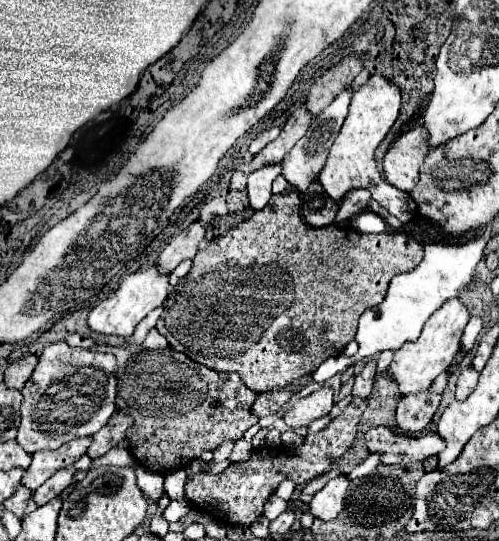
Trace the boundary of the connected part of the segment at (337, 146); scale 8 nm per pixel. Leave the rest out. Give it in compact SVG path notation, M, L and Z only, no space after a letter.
M380 74L370 76L368 82L354 92L350 112L344 120L344 126L342 126L338 138L334 140L334 144L330 148L328 160L326 160L318 180L320 180L322 188L326 190L326 194L336 202L352 188L368 188L372 198L378 200L380 206L384 206L392 216L400 218L406 224L416 214L414 200L410 198L410 194L406 194L398 188L390 188L388 182L384 182L380 178L380 172L376 168L376 160L374 160L374 150L384 140L384 136L388 134L392 124L396 122L398 110L400 110L400 88Z

